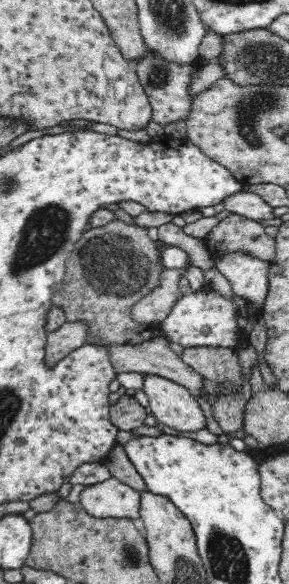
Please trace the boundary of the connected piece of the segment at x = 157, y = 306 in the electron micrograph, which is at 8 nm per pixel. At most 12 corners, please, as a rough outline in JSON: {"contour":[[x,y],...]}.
{"contour":[[164,267],[150,293],[136,300],[131,318],[162,322],[182,295],[186,269]]}

